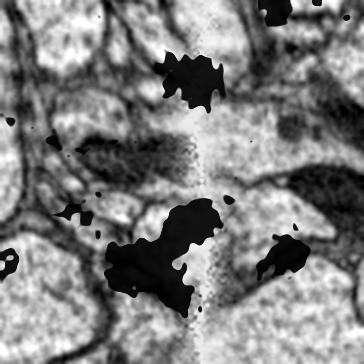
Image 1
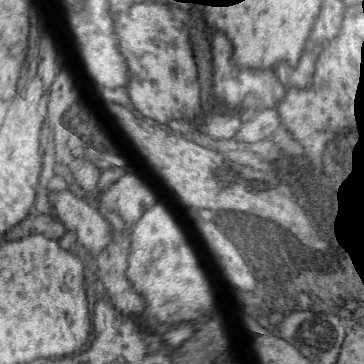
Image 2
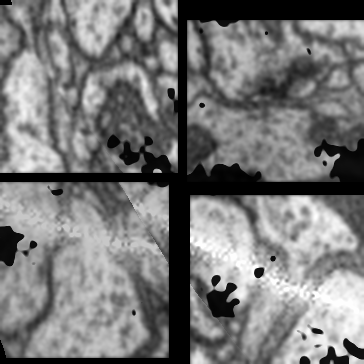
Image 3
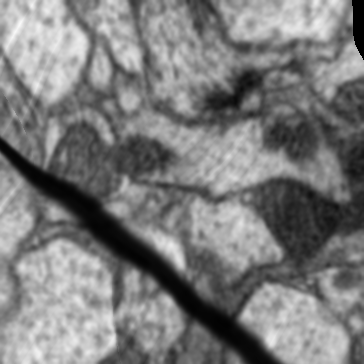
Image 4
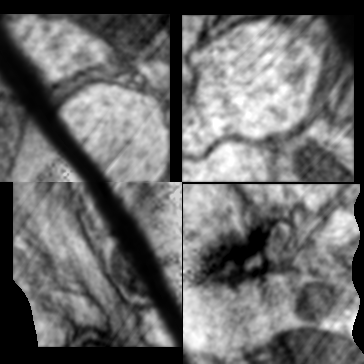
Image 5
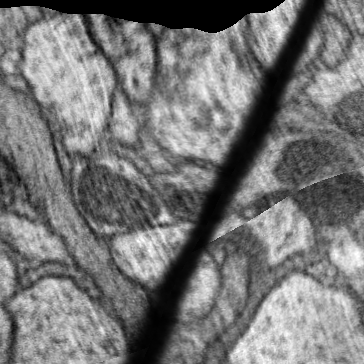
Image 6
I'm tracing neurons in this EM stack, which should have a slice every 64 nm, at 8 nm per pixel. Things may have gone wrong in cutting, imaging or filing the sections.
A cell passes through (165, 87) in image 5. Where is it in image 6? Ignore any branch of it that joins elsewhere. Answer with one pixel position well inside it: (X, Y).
(351, 258)

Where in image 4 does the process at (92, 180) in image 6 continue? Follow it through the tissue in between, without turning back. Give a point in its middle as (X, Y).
(81, 159)

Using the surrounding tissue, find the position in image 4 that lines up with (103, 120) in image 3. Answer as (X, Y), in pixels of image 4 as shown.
(58, 155)

